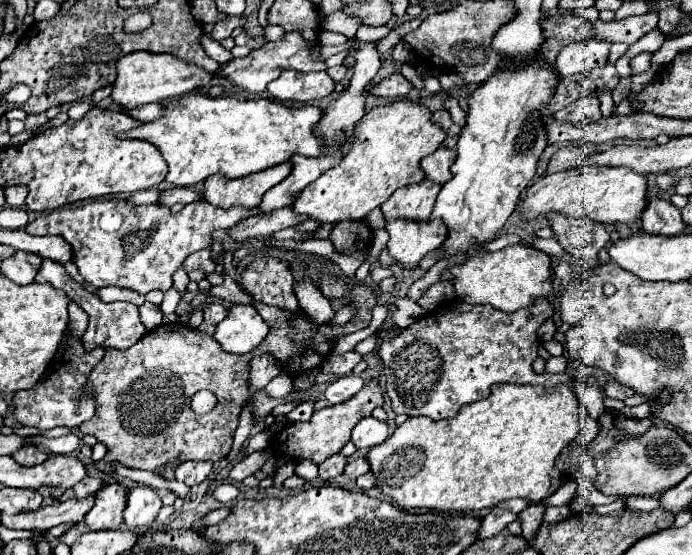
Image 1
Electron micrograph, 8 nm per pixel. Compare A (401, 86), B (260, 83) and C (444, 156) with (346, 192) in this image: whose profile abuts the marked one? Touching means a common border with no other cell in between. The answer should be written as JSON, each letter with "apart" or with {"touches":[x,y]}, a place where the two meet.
{"A":{"touches":[397,99]},"B":"apart","C":{"touches":[425,156]}}

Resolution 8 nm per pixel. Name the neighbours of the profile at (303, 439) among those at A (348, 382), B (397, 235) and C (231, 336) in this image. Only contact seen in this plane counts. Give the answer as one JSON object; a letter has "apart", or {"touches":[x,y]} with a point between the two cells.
{"A":{"touches":[350,397]},"B":"apart","C":"apart"}

